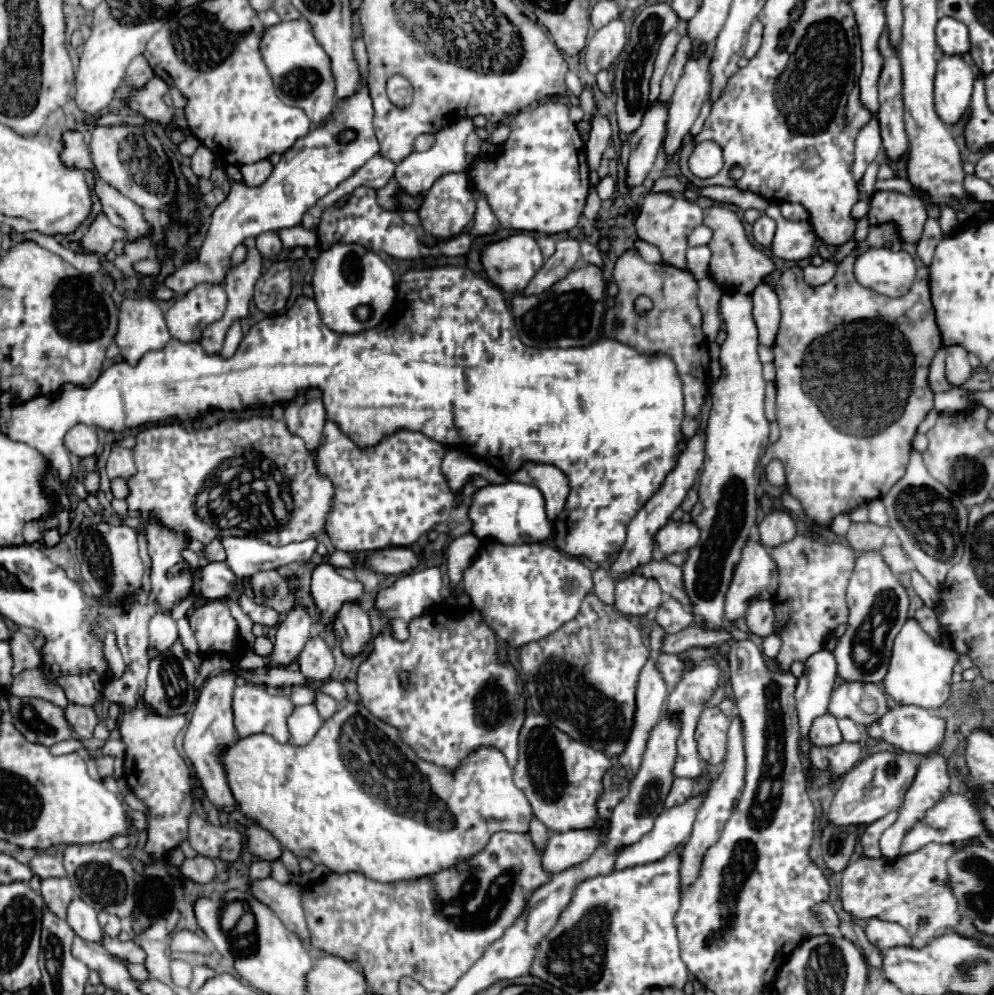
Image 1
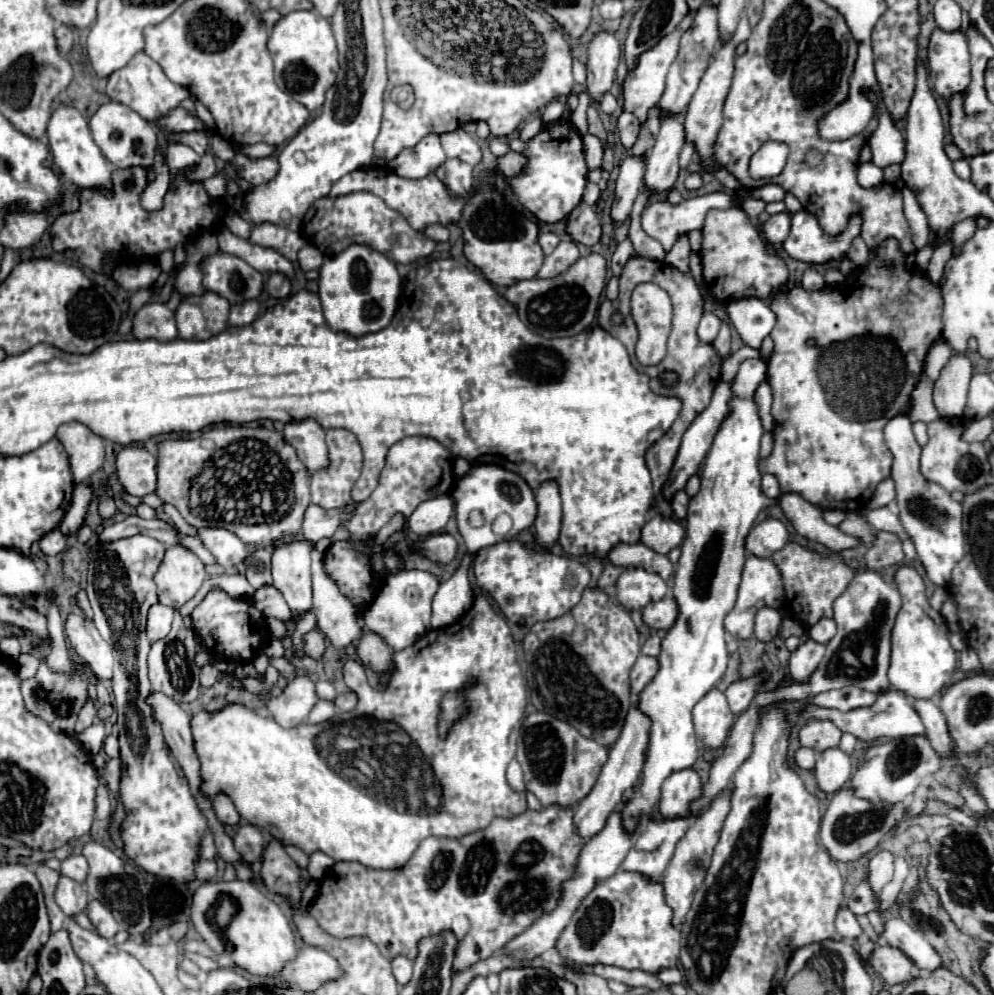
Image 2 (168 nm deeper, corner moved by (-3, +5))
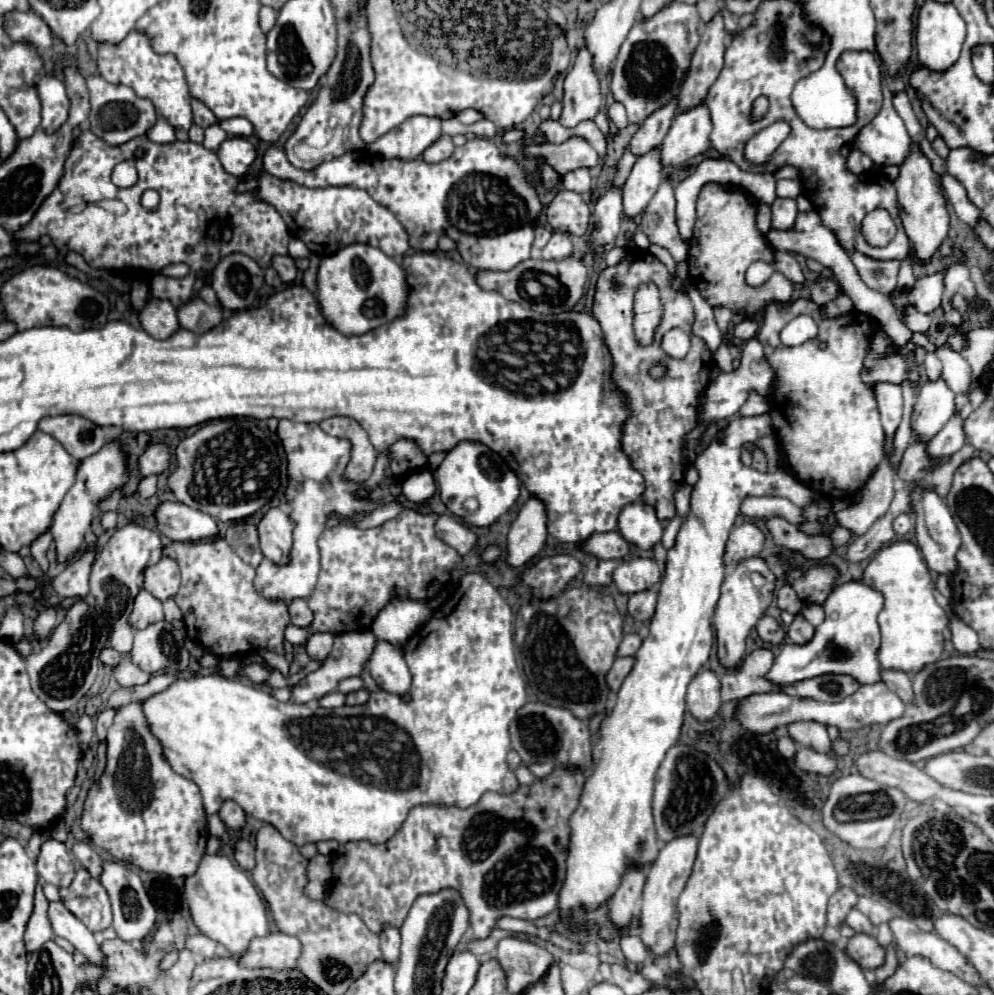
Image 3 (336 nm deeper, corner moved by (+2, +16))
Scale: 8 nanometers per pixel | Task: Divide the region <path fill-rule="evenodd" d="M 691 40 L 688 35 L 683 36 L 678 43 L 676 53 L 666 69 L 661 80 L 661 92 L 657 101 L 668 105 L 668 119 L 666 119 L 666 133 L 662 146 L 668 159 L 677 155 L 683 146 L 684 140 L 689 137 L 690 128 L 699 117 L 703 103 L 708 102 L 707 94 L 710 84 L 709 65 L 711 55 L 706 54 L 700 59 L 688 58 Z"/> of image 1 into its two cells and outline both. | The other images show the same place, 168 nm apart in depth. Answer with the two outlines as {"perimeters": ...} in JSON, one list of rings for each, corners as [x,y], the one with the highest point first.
{"perimeters":[[[[688,35],[683,36],[678,43],[676,53],[670,62],[670,65],[666,69],[666,72],[661,80],[661,92],[657,101],[662,104],[669,103],[672,99],[673,92],[675,90],[676,83],[680,81],[685,64],[687,63],[688,53],[690,53],[691,40]]],[[[710,53],[700,57],[700,59],[695,57],[687,59],[680,81],[676,83],[672,99],[667,103],[668,119],[666,119],[666,133],[662,146],[668,159],[673,158],[680,151],[684,140],[689,137],[690,128],[699,117],[703,103],[708,102],[707,94],[711,78],[709,72],[710,59]]]]}

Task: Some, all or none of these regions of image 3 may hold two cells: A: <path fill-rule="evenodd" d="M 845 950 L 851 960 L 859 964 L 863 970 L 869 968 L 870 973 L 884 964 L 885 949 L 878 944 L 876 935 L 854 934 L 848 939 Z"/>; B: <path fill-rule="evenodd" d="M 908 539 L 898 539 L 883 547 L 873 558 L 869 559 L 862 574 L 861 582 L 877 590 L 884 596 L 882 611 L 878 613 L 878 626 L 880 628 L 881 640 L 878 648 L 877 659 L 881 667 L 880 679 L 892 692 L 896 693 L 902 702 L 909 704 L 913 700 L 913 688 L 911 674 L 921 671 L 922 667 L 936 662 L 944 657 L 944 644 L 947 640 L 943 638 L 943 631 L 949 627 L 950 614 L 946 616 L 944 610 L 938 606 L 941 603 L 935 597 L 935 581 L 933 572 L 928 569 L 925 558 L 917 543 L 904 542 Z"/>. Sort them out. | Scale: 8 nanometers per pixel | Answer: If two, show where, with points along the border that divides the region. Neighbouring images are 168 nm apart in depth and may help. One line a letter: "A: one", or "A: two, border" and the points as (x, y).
A: one
B: two, border (881, 669), (898, 669), (910, 674)

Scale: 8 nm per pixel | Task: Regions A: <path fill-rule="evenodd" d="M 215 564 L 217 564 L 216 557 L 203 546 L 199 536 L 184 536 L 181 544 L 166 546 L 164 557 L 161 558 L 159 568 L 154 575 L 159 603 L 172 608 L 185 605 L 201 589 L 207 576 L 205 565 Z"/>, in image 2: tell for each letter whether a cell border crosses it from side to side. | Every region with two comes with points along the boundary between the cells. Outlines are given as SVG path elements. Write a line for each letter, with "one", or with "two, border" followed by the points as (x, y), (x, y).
A: two, border (179, 544), (190, 549), (205, 564)

